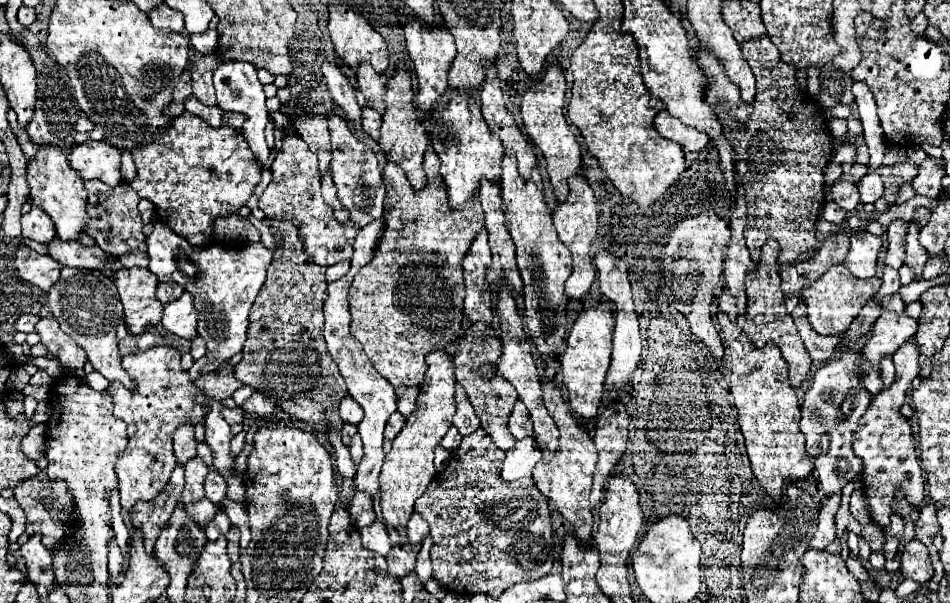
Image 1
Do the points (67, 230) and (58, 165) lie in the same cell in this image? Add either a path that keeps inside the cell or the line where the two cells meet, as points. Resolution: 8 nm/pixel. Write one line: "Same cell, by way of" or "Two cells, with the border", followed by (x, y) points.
Same cell, by way of (63, 197)

